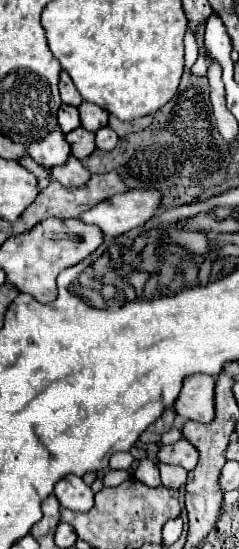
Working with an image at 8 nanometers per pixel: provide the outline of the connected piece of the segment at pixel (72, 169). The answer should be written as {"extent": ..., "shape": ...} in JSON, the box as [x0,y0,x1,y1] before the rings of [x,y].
{"extent":[50,154,90,188],"shape":[[[72,154],[68,156],[68,160],[62,166],[54,166],[50,170],[52,178],[58,180],[64,188],[76,188],[80,184],[86,184],[90,178],[90,172],[80,164],[80,160],[76,160]]]}

